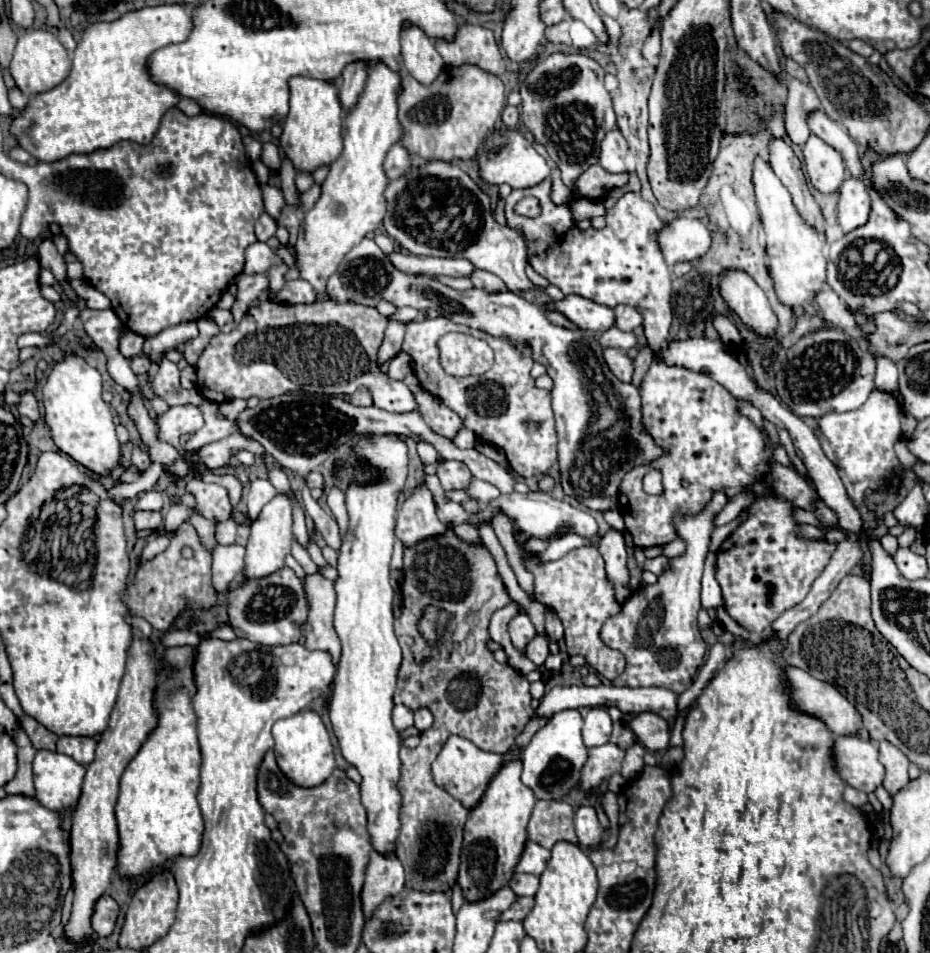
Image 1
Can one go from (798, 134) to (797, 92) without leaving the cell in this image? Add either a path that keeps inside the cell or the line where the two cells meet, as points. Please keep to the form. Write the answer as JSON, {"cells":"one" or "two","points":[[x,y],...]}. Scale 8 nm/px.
{"cells":"one","points":[[796,113]]}

